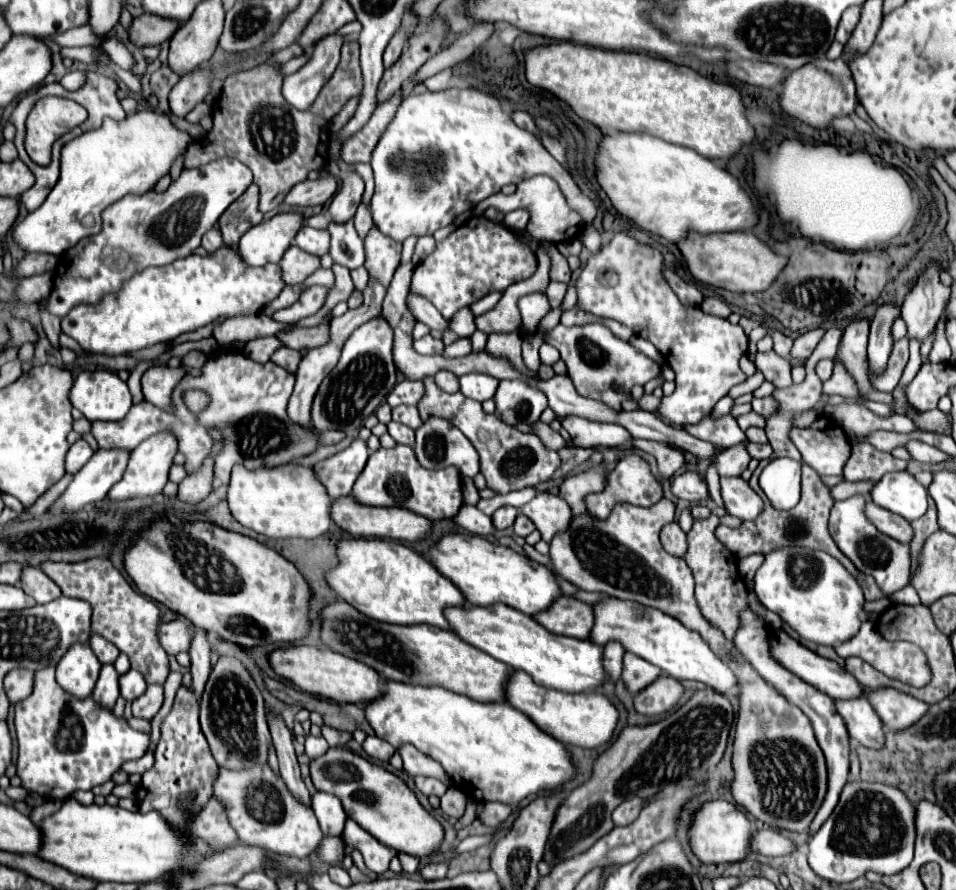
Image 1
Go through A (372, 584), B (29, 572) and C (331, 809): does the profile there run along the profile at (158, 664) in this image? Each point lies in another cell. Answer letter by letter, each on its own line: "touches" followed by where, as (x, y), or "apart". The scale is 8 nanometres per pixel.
A: apart
B: touches (51, 579)
C: apart

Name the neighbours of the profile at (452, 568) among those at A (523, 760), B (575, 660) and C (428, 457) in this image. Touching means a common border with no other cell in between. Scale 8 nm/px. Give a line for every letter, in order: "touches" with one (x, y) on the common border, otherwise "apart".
A: apart
B: touches (502, 603)
C: apart

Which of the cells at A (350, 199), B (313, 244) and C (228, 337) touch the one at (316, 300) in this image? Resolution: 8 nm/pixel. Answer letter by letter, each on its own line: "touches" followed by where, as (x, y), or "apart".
A: apart
B: apart
C: touches (277, 320)

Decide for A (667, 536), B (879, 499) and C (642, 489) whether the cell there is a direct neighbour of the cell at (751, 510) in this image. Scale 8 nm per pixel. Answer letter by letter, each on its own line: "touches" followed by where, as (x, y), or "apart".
A: apart
B: apart
C: apart

